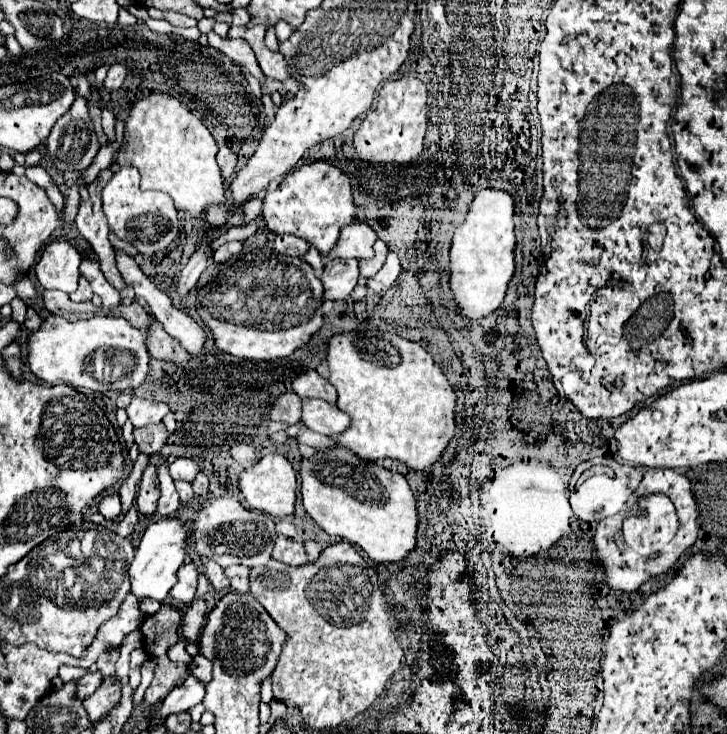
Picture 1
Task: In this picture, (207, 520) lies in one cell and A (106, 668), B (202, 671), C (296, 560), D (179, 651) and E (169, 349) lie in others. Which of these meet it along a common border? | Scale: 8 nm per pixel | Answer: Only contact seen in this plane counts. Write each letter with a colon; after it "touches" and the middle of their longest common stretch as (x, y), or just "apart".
A: apart
B: apart
C: touches (274, 545)
D: apart
E: apart

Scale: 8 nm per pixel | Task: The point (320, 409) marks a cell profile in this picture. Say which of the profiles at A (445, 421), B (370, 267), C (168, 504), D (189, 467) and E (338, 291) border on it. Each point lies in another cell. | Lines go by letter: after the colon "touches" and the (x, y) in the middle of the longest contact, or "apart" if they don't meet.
A: touches (348, 416)
B: apart
C: apart
D: apart
E: apart

